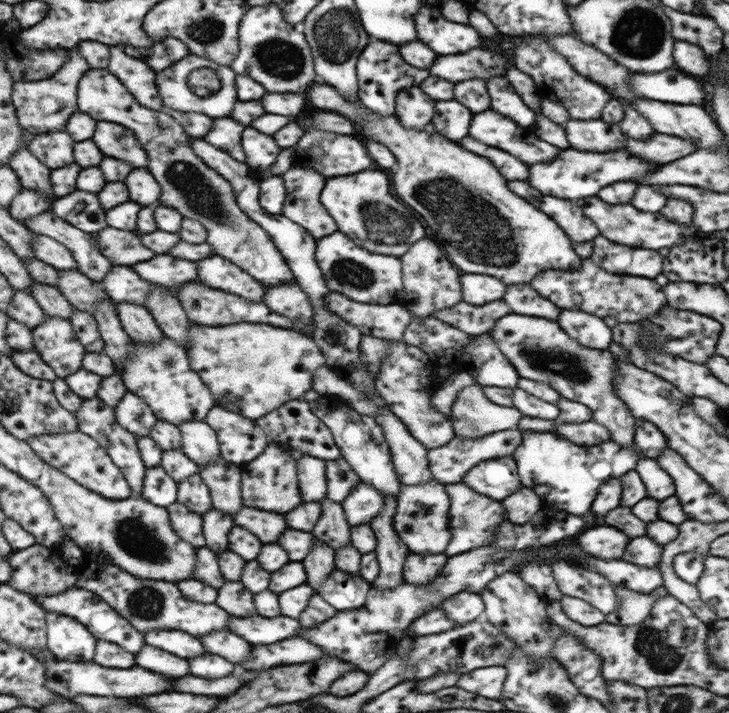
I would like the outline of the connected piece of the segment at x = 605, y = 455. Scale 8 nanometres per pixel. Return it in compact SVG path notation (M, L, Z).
M520 431L521 445L512 456L516 461L522 485L536 492L541 500L558 506L558 510L582 516L586 522L594 522L593 526L600 520L594 516L590 506L600 486L610 479L621 478L630 473L630 470L635 470L637 462L642 458L641 451L636 447L622 448L612 440L598 443L596 446L580 446L553 432Z

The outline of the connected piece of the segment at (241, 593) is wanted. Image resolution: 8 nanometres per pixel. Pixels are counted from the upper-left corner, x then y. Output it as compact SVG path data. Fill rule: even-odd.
M224 581L224 584L217 589L215 603L236 618L248 618L258 616L253 596L253 592L244 588L240 581Z

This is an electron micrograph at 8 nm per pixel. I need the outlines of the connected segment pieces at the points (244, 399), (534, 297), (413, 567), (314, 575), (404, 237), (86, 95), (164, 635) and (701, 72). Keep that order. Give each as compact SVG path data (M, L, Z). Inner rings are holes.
M192 322L192 325L190 325L189 328L189 343L187 344L186 351L190 368L199 374L202 382L209 388L209 391L216 401L216 405L252 420L262 418L265 414L276 410L279 406L286 404L288 401L302 399L303 394L312 388L314 371L319 366L326 365L325 354L322 356L322 352L320 352L318 346L314 344L312 338L306 338L306 336L302 336L302 334L298 334L298 332L284 330L284 327L272 326L271 324L266 323L237 322L224 326L211 327Z
M530 284L522 286L508 286L504 293L506 304L514 310L514 314L526 314L526 316L538 316L548 320L558 320L560 307L554 306L550 300L542 298L536 290L530 288Z
M410 553L403 566L403 577L406 583L429 585L431 580L442 573L442 567L449 558L442 554L412 554Z
M316 539L314 546L312 546L310 550L310 554L301 561L307 572L307 583L312 588L315 589L322 586L322 583L325 583L330 572L336 569L335 552L336 551L330 548L330 546L326 546L324 542Z
M364 170L358 174L350 174L350 176L328 178L321 194L320 202L335 220L338 231L370 252L401 257L408 252L411 244L426 236L424 226L420 222L416 222L418 214L414 214L414 210L410 210L410 206L398 202L392 196L390 180L384 172ZM376 216L382 216L380 220L384 220L384 222L380 224ZM378 224L382 226L382 230Z
M104 68L89 69L78 86L78 115L90 114L94 120L121 124L134 133L148 157L148 170L160 183L160 205L174 207L185 218L200 221L207 230L208 240L216 255L228 258L247 272L252 279L264 286L288 284L294 280L292 271L282 253L276 248L270 235L238 206L233 186L217 171L212 170L195 155L190 141L192 137L184 132L165 109L150 110L120 86L120 82Z
M152 630L144 633L145 644L152 645L160 650L165 650L179 657L189 659L198 654L204 654L207 650L198 637L178 630Z
M683 41L675 42L673 50L675 67L689 76L699 79L707 77L712 66L710 57L698 46Z

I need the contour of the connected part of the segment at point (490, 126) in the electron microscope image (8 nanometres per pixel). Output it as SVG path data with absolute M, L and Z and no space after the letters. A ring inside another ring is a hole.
M486 110L472 118L470 136L488 146L513 154L524 164L548 162L562 152L562 148L540 140L534 128L520 128L515 122L510 122L510 118L500 116L492 110Z

